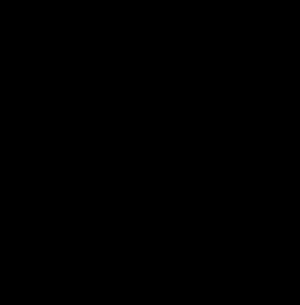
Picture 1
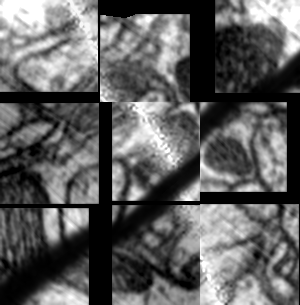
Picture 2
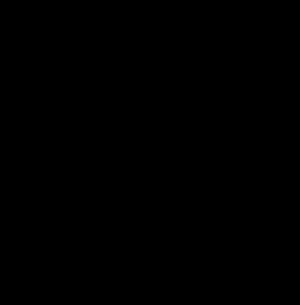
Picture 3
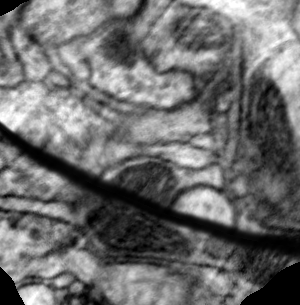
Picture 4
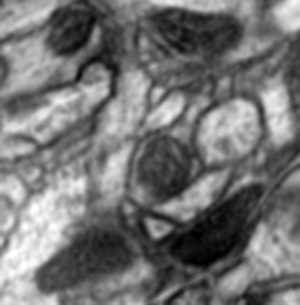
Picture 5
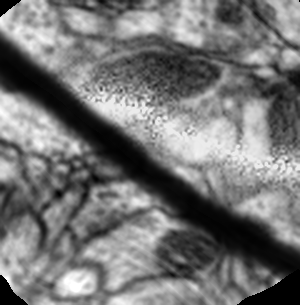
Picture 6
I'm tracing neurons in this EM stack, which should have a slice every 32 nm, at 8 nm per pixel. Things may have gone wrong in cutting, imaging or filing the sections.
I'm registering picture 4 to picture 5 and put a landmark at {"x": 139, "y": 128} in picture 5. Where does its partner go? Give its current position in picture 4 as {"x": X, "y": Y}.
{"x": 157, "y": 147}

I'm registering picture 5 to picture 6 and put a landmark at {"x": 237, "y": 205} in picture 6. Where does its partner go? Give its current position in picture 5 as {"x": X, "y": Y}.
{"x": 235, "y": 62}

